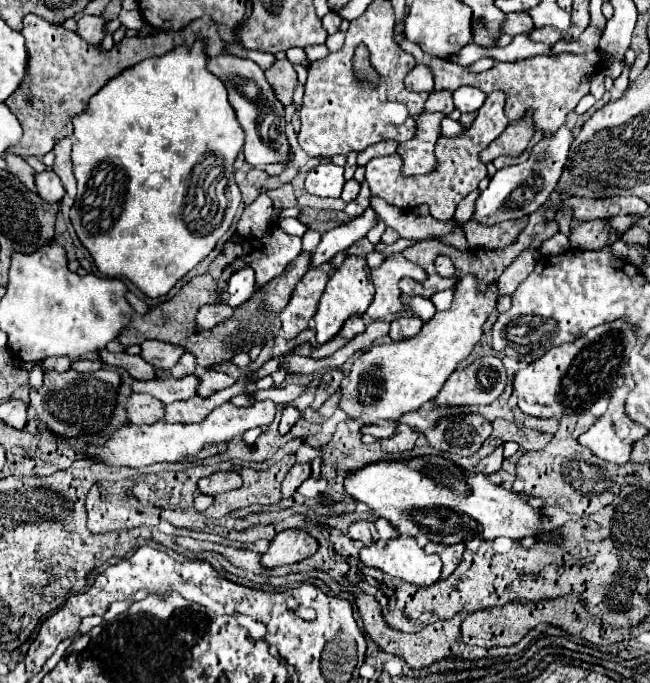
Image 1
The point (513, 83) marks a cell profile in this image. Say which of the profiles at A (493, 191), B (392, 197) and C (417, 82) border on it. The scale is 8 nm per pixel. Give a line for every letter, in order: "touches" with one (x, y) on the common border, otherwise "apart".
A: touches (556, 130)
B: touches (504, 102)
C: touches (433, 75)

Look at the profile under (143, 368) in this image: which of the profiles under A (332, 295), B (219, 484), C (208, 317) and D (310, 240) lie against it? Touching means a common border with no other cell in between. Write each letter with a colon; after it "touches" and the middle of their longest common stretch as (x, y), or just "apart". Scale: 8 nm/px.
A: apart
B: apart
C: apart
D: apart

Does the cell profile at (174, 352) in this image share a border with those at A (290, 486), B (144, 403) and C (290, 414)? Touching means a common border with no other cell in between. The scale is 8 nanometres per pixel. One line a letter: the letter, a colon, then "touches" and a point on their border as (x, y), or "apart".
A: apart
B: apart
C: apart

